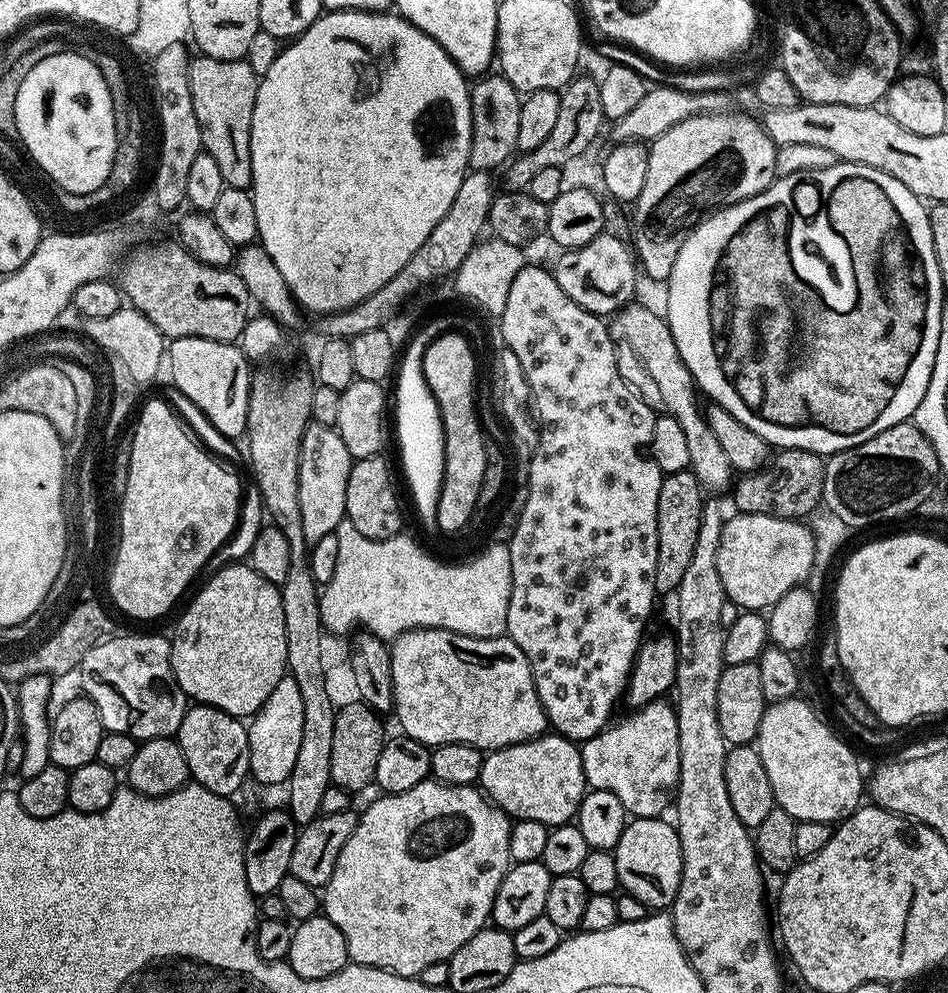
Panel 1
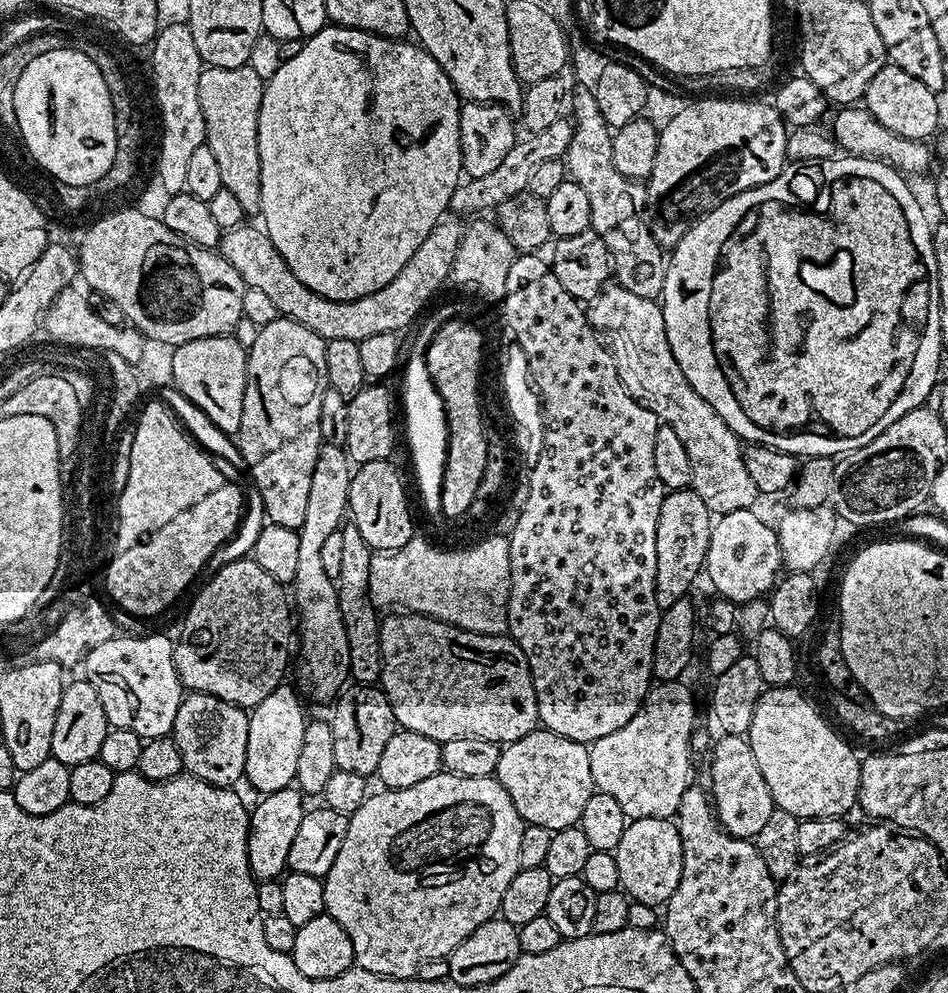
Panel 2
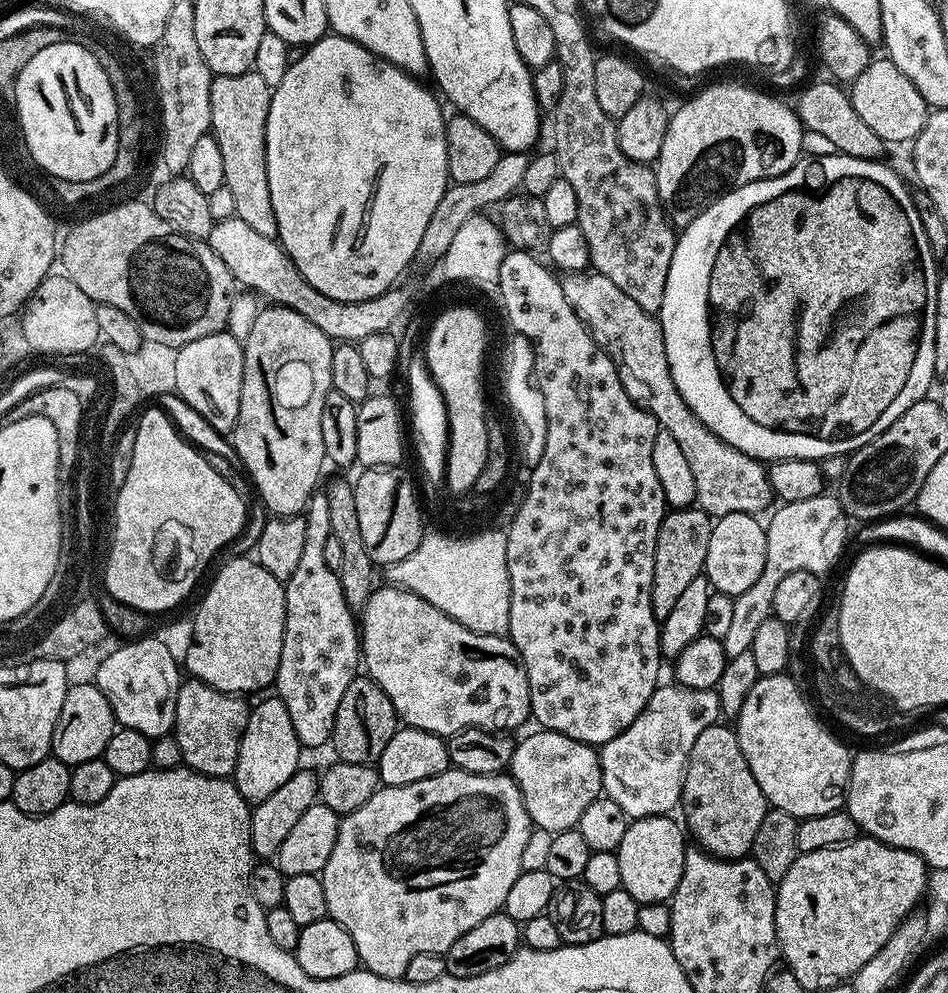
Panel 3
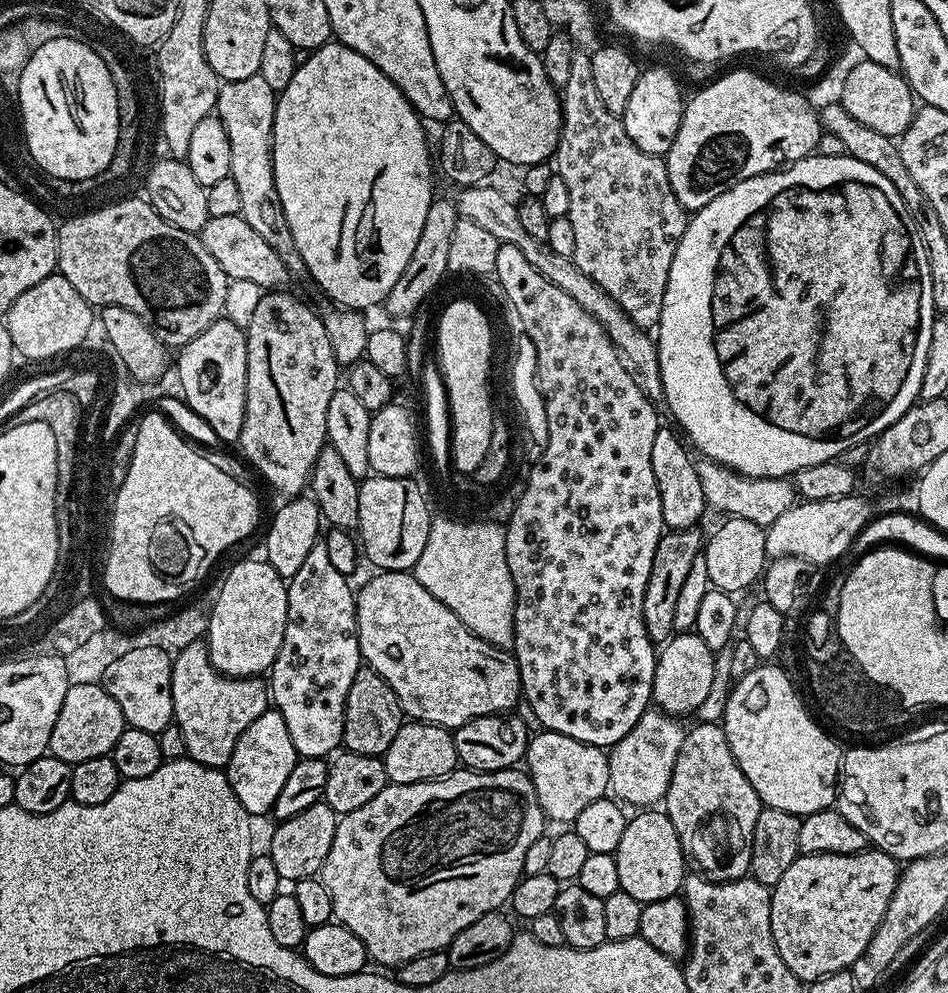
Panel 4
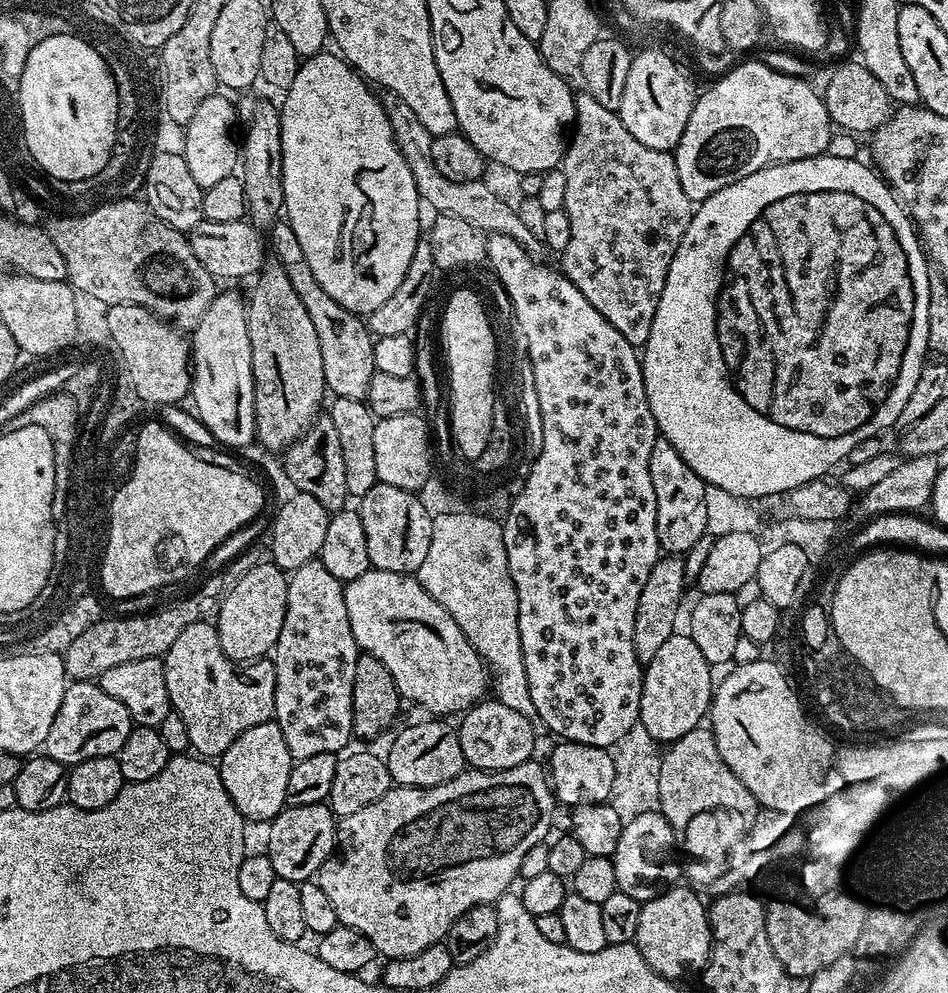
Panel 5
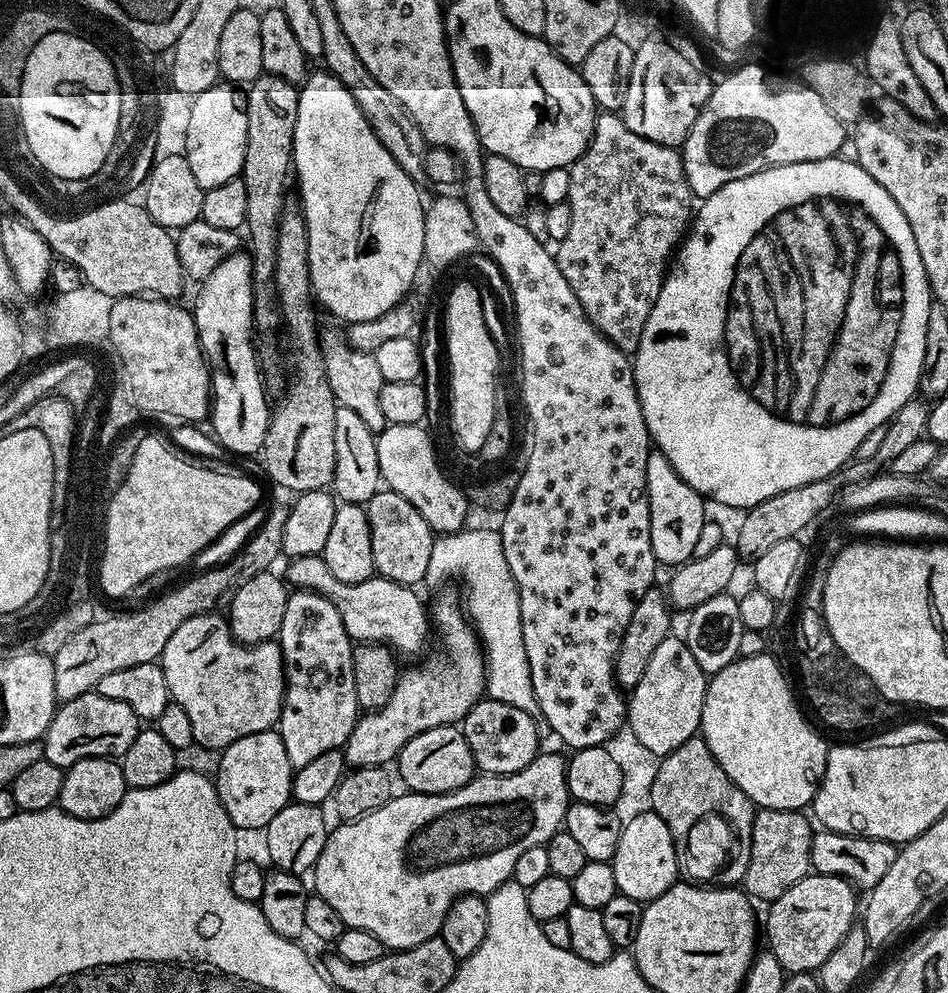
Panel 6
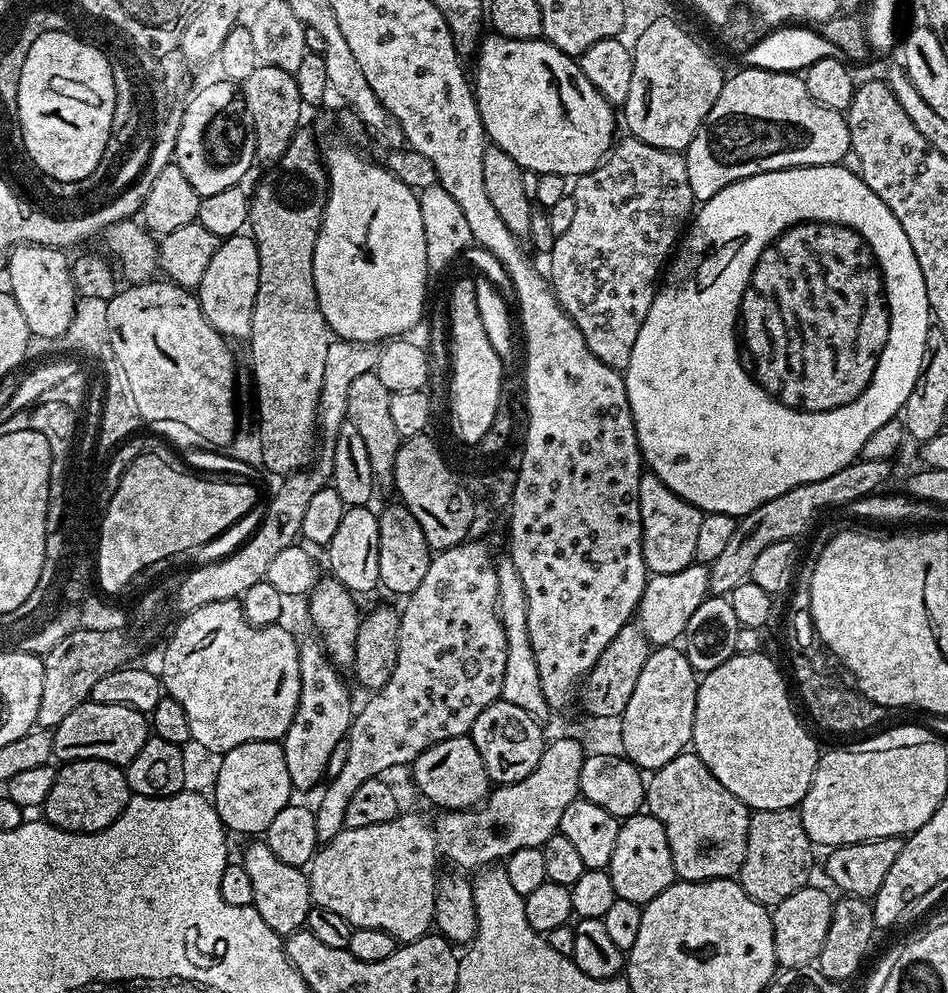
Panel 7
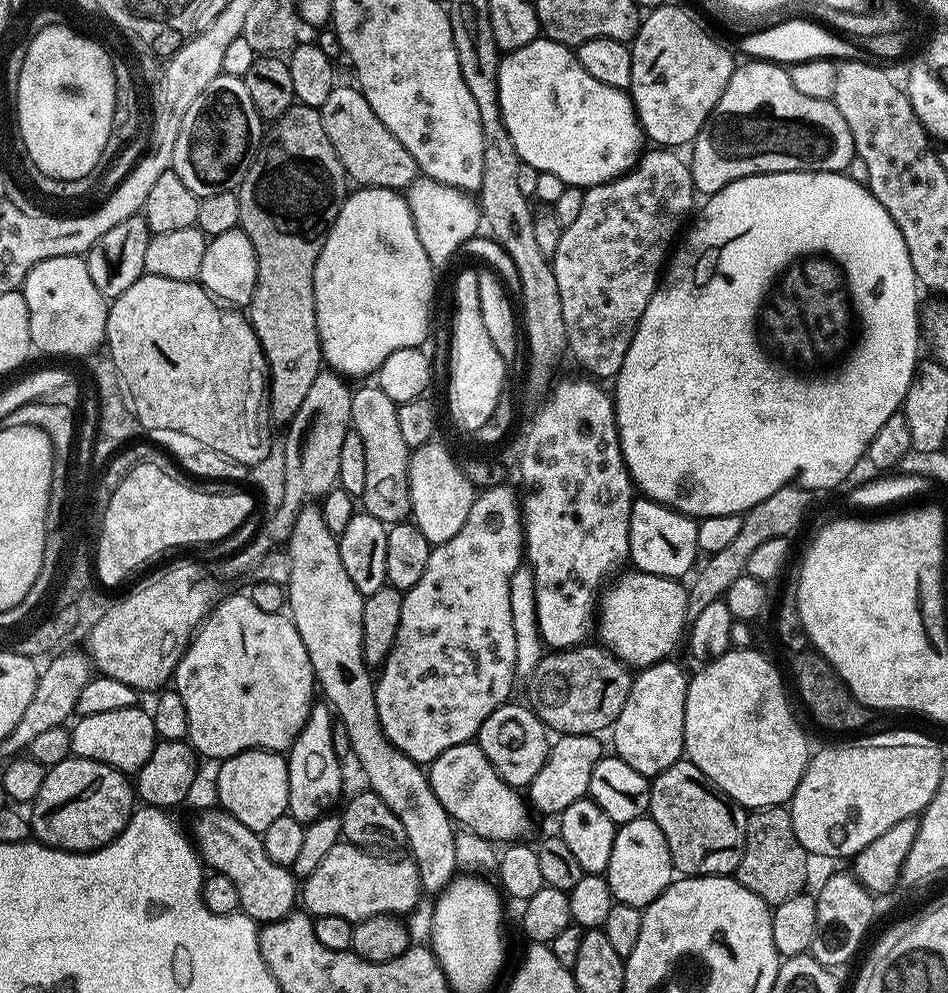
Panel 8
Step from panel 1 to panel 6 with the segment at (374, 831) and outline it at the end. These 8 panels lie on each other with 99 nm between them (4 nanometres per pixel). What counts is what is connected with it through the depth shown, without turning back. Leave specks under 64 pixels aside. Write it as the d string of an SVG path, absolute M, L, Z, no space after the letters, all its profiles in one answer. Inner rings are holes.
M536 766L531 769L530 775L532 775L532 784L528 784L527 775L520 774L511 781L511 784L513 783L512 789L498 789L496 801L492 805L488 805L488 787L494 784L493 777L487 774L480 774L466 786L446 794L422 794L421 792L405 791L403 793L404 796L400 796L400 794L393 795L392 800L386 802L386 806L382 806L357 820L337 823L329 831L326 842L322 846L322 854L318 854L316 867L311 873L311 876L313 875L312 880L316 883L316 888L314 888L315 895L321 896L326 902L332 900L330 906L334 906L334 910L338 910L338 914L345 926L366 930L370 934L374 934L374 938L378 938L378 942L382 942L385 949L388 950L413 948L422 942L426 942L431 936L439 936L440 927L444 924L446 914L459 896L482 896L486 898L498 886L502 886L512 879L514 862L518 862L518 857L523 852L530 850L530 846L547 845L548 839L556 832L561 831L564 823L564 803L569 799L565 769L563 767L552 768L549 772L543 772L539 766ZM528 803L536 804L536 809L533 810L532 816L528 816Z

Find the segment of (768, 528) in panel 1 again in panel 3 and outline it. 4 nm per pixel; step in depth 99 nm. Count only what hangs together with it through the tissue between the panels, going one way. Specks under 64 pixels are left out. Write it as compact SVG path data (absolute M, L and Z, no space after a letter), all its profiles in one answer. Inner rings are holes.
M739 512L719 517L712 525L710 546L706 550L703 575L718 592L735 598L754 586L766 566L767 534L765 525L753 513Z

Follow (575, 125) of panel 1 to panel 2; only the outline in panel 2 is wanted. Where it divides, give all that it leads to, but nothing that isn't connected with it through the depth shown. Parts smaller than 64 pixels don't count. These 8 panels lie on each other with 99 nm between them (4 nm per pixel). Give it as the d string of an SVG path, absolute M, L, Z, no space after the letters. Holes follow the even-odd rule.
M562 118L554 122L554 126L546 126L546 130L533 132L517 139L516 145L506 154L506 158L494 169L491 174L486 174L483 178L465 179L454 190L454 194L448 203L449 209L456 212L476 212L472 214L484 214L487 210L494 210L506 198L514 198L514 194L529 191L532 175L539 170L543 164L548 164L551 160L559 161L564 155L564 151L570 146L572 137L572 121Z

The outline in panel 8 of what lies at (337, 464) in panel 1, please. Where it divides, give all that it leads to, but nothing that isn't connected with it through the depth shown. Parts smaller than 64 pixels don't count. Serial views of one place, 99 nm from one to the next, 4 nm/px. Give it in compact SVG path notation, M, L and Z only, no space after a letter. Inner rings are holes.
M313 703L308 712L304 729L296 736L292 747L287 749L288 761L288 811L290 815L305 826L325 815L327 808L340 794L340 768L342 761L334 754L331 742L334 725L334 712L327 703Z

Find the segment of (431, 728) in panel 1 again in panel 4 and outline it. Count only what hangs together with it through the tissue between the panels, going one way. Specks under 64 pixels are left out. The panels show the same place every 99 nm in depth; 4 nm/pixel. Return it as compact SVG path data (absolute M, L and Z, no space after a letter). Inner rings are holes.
M380 570L372 575L376 576L370 577L355 593L356 633L360 639L360 654L363 663L376 671L390 686L390 690L394 690L394 694L398 698L400 708L404 711L405 717L411 718L413 721L421 724L437 724L443 728L455 730L474 718L508 714L515 709L518 701L521 699L522 693L520 690L520 671L516 665L515 655L511 651L495 648L490 642L486 642L474 635L448 607L442 602L438 602L438 598L434 598L434 594L430 594L430 590L426 590L426 586L422 586L422 582L416 580L415 575L411 571L385 572Z

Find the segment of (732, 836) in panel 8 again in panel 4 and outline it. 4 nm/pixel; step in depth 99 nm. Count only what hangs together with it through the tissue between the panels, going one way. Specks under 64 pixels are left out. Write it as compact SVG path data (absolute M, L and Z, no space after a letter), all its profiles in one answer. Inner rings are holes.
M696 722L693 728L689 727L684 733L681 750L678 751L669 788L662 799L663 811L667 812L670 822L674 822L680 843L684 847L691 847L696 823L711 814L732 818L740 823L741 833L750 834L754 822L758 822L761 807L754 786L750 786L746 774L742 774L730 750L730 742L726 742L723 727L719 723L703 722Z

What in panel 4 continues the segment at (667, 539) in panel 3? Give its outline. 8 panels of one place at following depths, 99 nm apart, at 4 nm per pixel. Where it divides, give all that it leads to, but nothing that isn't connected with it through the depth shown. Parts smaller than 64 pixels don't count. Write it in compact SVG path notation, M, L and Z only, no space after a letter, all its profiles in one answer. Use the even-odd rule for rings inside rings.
M699 527L665 531L658 542L658 550L654 550L654 566L650 566L650 582L646 586L644 599L644 621L646 634L650 634L653 644L657 646L663 645L665 640L672 639L676 632L674 609L678 603L678 593L682 590L682 582L686 582L686 574L690 574L694 558L701 556L706 543L705 537L700 537L700 531Z

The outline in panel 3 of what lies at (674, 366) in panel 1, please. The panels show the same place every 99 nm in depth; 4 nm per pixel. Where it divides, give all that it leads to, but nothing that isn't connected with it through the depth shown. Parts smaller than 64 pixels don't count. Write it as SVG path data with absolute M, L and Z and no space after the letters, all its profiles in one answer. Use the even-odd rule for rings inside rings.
M595 270L565 272L559 277L559 281L562 294L566 294L566 302L570 302L570 306L576 311L582 323L588 325L597 346L603 348L614 362L618 370L618 378L628 397L636 401L640 407L645 408L656 419L661 429L670 433L678 441L686 457L686 463L690 465L690 470L694 473L696 504L699 508L707 512L709 516L719 518L726 514L738 514L739 512L760 514L768 503L773 503L774 497L768 481L767 467L753 456L747 456L744 452L739 452L726 442L722 442L722 438L715 436L692 413L690 406L686 406L682 394L678 394L670 374L670 362L666 358L666 342L659 319L653 313L642 310L642 306L638 306L638 302L634 302L630 294L618 290L618 286L614 286L614 282L610 282L610 278L606 278L606 274L601 272Z

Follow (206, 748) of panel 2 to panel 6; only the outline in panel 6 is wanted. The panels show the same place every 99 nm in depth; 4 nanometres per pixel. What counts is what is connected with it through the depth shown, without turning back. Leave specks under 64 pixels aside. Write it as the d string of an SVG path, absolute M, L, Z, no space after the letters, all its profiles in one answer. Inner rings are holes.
M223 615L195 616L174 630L174 638L166 642L166 650L160 655L158 663L166 674L169 697L186 710L199 747L223 750L246 734L267 732L279 725L284 705L284 656L279 643L239 644Z

